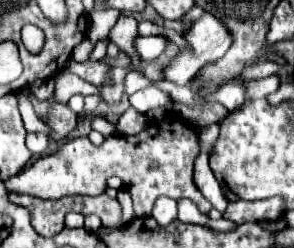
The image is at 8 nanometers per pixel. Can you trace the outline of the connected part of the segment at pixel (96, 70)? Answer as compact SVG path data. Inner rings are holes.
M69 60L67 66L69 72L77 74L79 78L83 78L85 82L91 82L95 86L99 86L99 82L109 82L109 70L111 66L105 62L85 62L85 64L75 64L75 60Z

